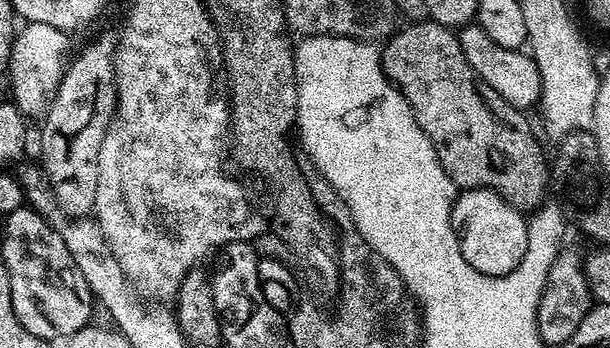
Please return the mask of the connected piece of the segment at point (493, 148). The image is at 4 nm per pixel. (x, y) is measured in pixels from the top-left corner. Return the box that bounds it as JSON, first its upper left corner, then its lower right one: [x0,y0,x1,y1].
[386,21,550,213]

